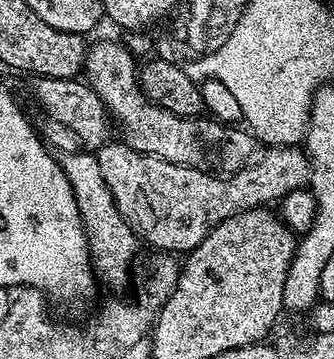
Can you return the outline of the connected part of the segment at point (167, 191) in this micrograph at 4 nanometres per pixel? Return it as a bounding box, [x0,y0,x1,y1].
[95,142,309,254]

